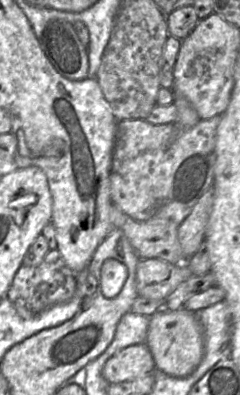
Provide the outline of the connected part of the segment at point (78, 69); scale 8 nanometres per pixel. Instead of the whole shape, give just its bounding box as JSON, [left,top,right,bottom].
[39,19,87,81]

